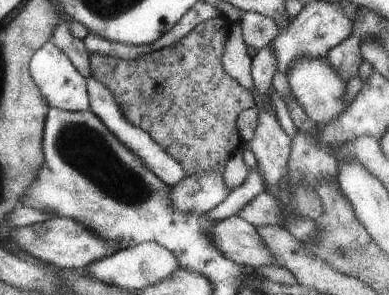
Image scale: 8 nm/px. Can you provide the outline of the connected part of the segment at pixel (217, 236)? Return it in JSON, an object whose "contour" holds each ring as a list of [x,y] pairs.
{"contour":[[[236,215],[216,221],[210,228],[210,236],[214,246],[226,260],[254,268],[273,264],[274,258],[258,236],[256,227]]]}

